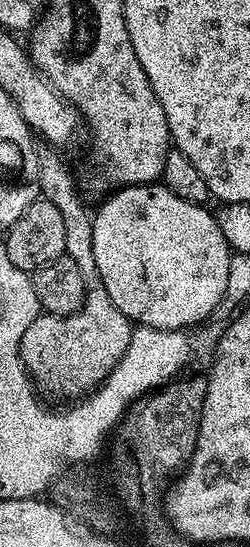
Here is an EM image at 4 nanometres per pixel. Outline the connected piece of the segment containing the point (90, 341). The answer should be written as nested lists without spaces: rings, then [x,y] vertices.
[[[97,267],[90,272],[90,280],[84,280],[84,288],[85,298],[80,312],[66,316],[39,313],[21,335],[21,360],[44,394],[67,400],[89,395],[119,364],[131,342],[135,329],[133,321],[112,302]]]

